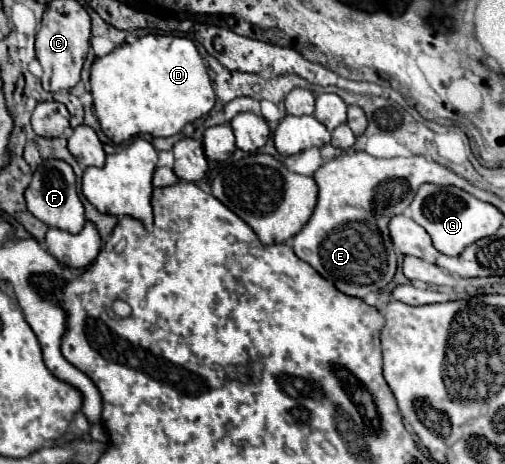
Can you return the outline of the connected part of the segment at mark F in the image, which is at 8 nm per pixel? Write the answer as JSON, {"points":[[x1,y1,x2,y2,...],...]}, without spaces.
{"points":[[51,159,51,161,45,161,43,165,39,165,29,189,25,191,25,201,27,201,27,209,37,219,41,219,47,227,63,229,69,233,79,233,85,225,83,205,75,191,75,173,65,161]]}

